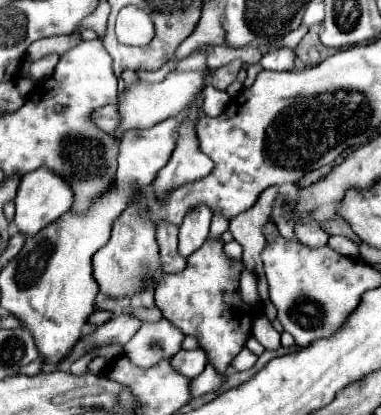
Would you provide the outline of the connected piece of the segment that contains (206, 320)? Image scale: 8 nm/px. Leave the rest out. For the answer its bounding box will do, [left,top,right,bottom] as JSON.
[155,241,255,373]

